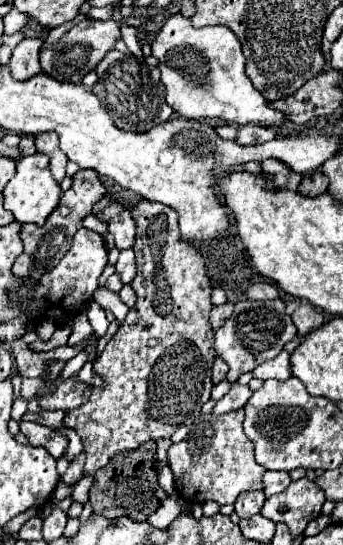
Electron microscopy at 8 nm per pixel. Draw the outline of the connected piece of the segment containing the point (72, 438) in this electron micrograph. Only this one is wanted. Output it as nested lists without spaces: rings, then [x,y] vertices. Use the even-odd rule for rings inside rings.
[[[60,428],[55,430],[68,438],[68,450],[64,452],[64,458],[66,458],[68,462],[74,462],[74,458],[82,452],[82,442],[80,442],[80,436],[78,436],[78,434],[70,428]]]

